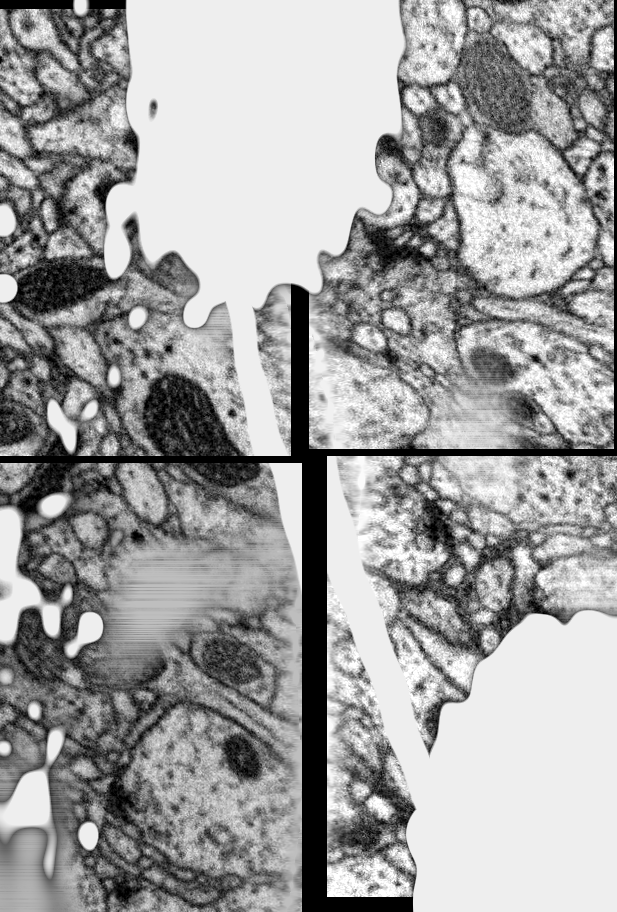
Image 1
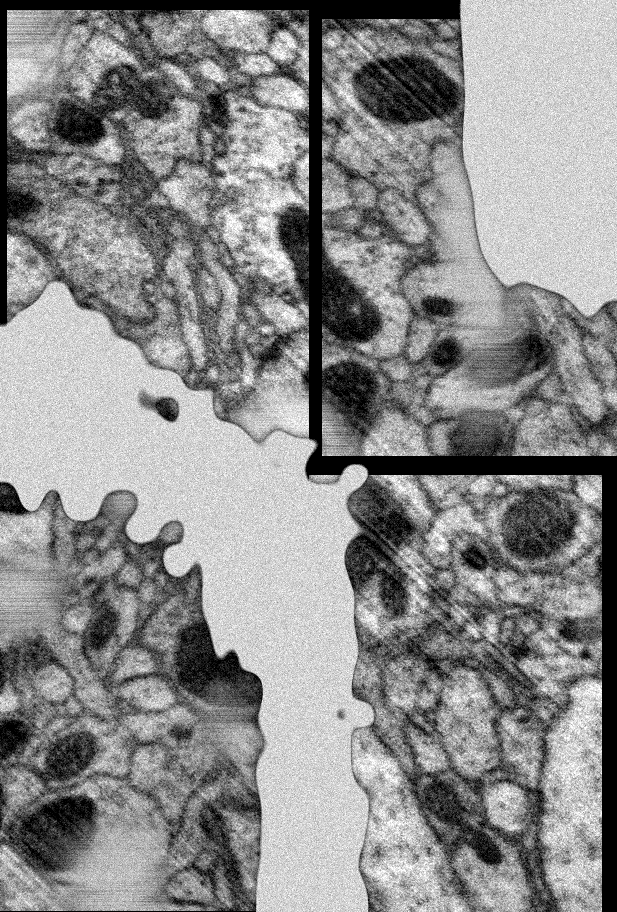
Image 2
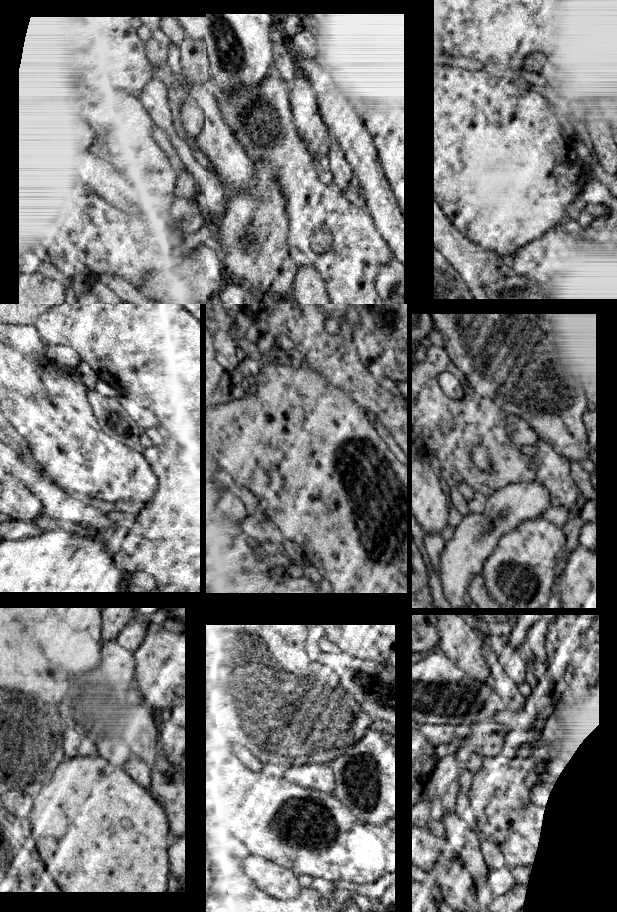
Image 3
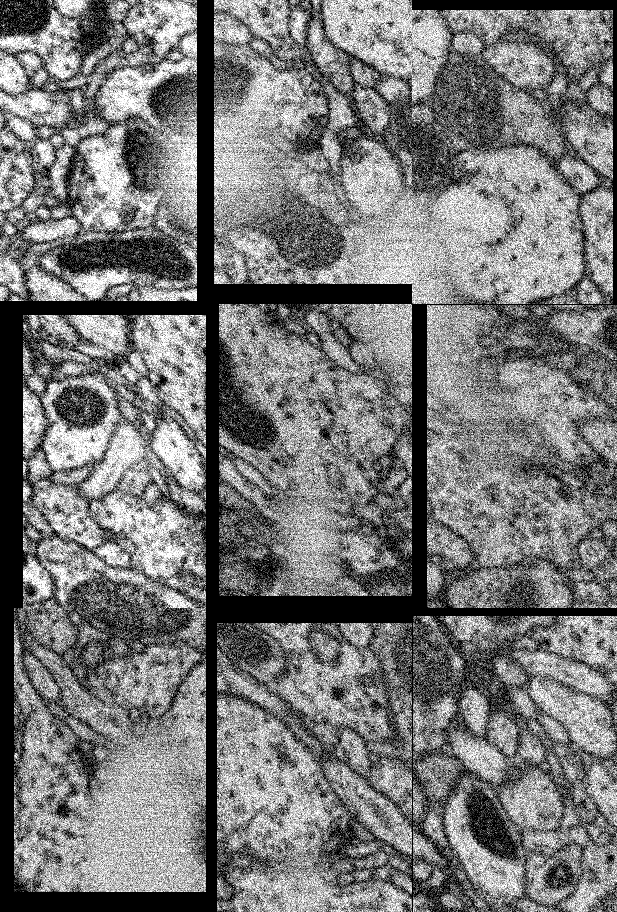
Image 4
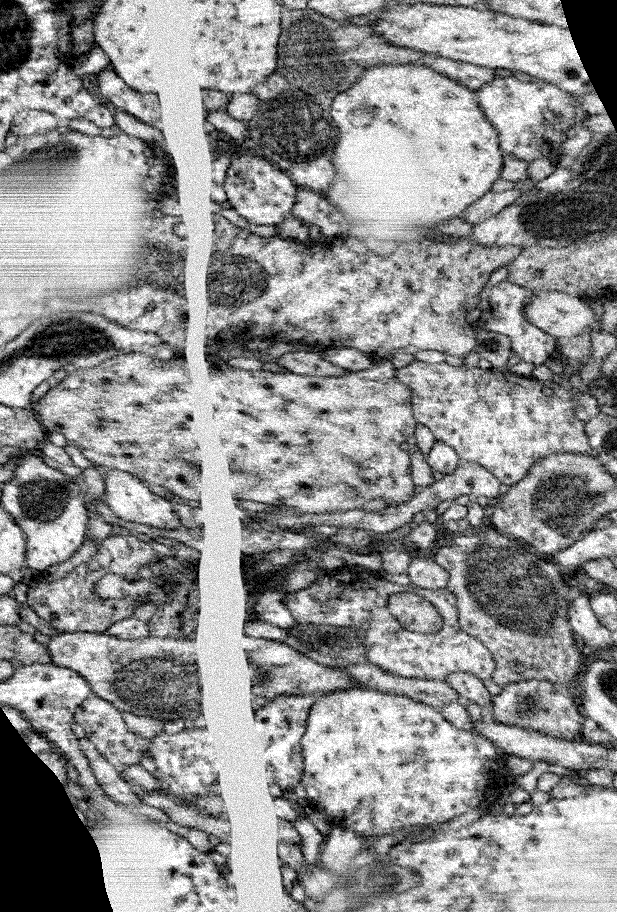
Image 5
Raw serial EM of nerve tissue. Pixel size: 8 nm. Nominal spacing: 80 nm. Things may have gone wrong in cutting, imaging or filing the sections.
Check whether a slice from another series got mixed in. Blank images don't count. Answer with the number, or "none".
2

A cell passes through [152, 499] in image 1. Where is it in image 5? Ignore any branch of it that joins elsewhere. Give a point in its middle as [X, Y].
[127, 497]

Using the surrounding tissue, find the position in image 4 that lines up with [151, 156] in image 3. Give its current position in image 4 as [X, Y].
[559, 709]

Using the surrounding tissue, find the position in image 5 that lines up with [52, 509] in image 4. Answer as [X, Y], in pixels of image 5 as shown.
[58, 612]

